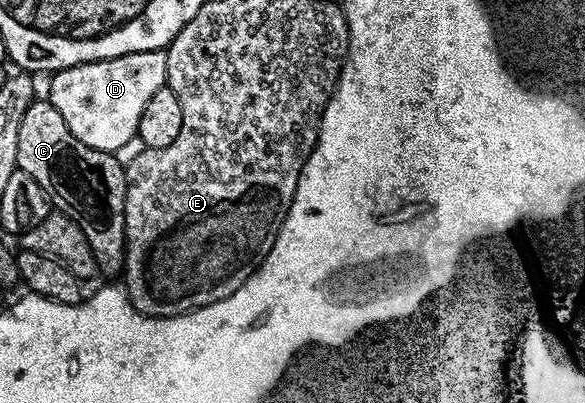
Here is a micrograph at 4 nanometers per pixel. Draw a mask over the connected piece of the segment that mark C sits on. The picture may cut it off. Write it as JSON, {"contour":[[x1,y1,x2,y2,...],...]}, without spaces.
{"contour":[[34,98,31,106,27,106,27,114,23,114,23,122,19,122,19,154,17,155,17,166,20,171,31,174,31,178,35,178,35,182,39,182,39,186,43,186,43,190,47,194,50,205,56,211,67,214,67,218,71,218,79,226,79,230,83,230,87,242,91,245,91,250,97,259,98,269,102,273,113,276,122,271,125,266,125,170,126,165,117,161,118,157,112,152,104,152,103,150,95,150,91,146,87,146,83,142,79,142,79,138,75,138,75,134,71,134,71,130,67,130,67,122,63,122,63,114,59,114,59,110,55,110,55,106,47,98]]}

